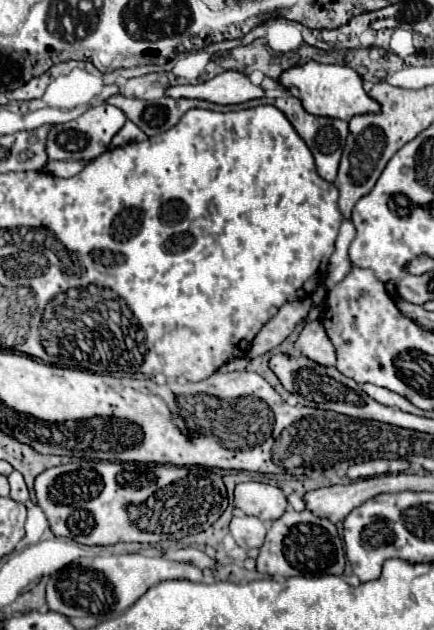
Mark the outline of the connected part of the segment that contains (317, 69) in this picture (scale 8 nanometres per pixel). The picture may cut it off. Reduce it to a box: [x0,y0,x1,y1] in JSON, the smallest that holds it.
[278,61,380,121]

